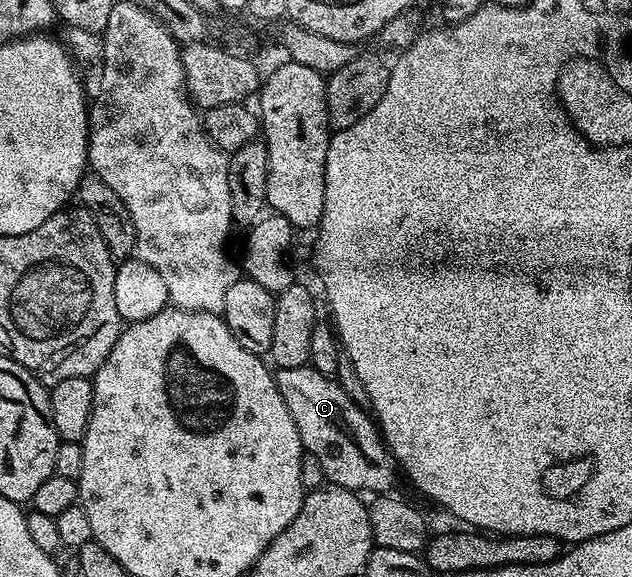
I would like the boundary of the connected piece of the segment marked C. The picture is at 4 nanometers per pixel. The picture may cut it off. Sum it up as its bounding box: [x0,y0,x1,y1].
[274,367,400,494]

